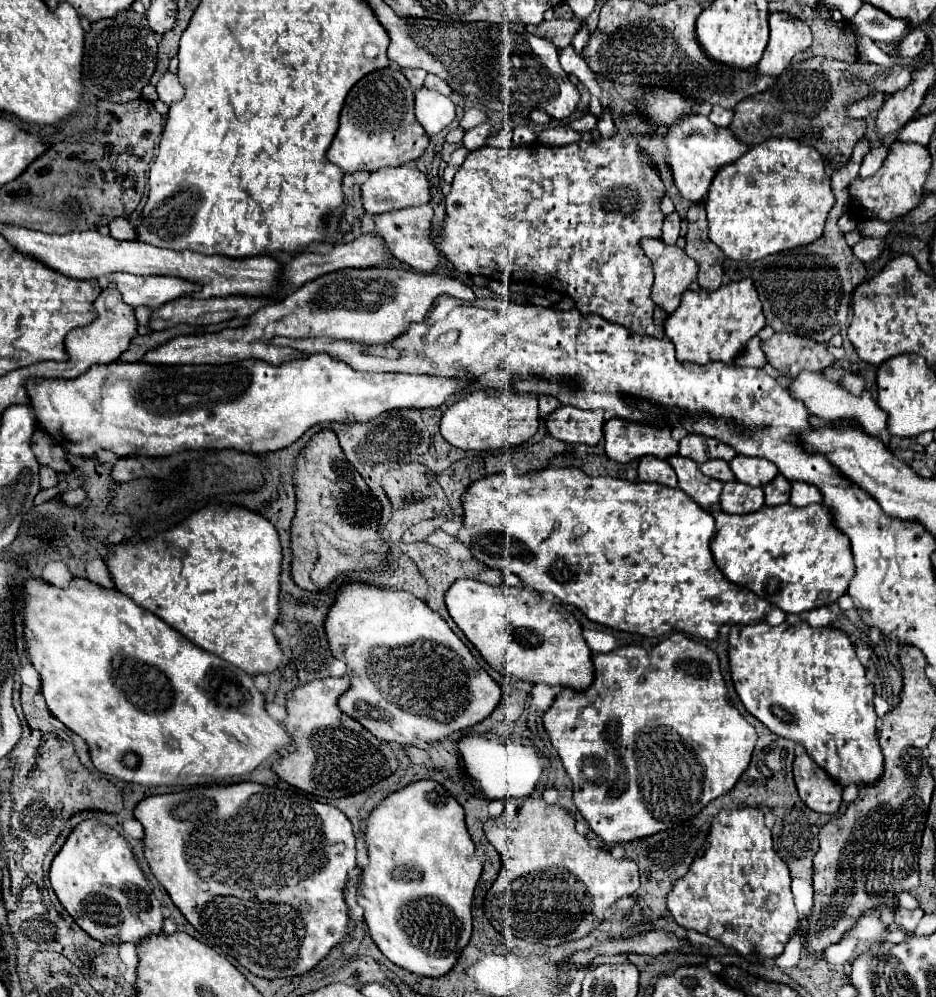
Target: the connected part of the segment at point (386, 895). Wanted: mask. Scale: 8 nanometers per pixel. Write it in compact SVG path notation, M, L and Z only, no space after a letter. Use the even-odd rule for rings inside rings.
M416 780L406 784L404 788L388 794L368 816L366 820L366 834L364 834L364 842L368 848L368 866L362 868L362 876L360 876L360 884L356 890L356 900L364 910L364 920L368 926L368 932L372 936L372 940L376 942L376 946L380 948L380 952L394 962L396 966L406 968L408 972L420 974L420 976L442 976L448 970L452 970L452 964L456 964L458 954L464 950L464 946L470 942L470 934L472 934L472 896L474 896L474 886L482 874L482 862L476 856L476 846L466 830L466 822L464 822L464 810L462 806L456 802L456 798L436 780Z

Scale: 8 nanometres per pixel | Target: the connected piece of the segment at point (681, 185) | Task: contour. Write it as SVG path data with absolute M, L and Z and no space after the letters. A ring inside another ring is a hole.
M692 114L690 118L678 120L672 128L668 128L668 132L664 134L664 140L666 140L666 150L668 150L668 164L674 172L674 182L680 194L690 202L704 200L718 168L738 160L750 148L746 142L738 140L732 134L732 130L714 126L708 120L708 116L702 116L702 114Z

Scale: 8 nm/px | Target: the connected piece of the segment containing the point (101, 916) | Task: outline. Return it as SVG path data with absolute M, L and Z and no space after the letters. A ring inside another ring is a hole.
M82 820L54 856L48 878L74 922L102 944L138 944L148 934L162 932L162 904L152 894L128 842L106 824Z

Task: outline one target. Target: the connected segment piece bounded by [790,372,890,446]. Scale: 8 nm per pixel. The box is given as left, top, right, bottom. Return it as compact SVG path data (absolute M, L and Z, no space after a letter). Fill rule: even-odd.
M800 372L798 378L792 382L790 392L796 400L802 400L804 406L818 418L826 420L826 422L840 422L840 420L850 420L856 422L868 436L880 438L886 446L890 444L890 432L886 428L886 420L888 414L884 414L884 410L874 402L870 392L862 392L862 396L854 396L850 394L844 386L828 380L822 372Z

